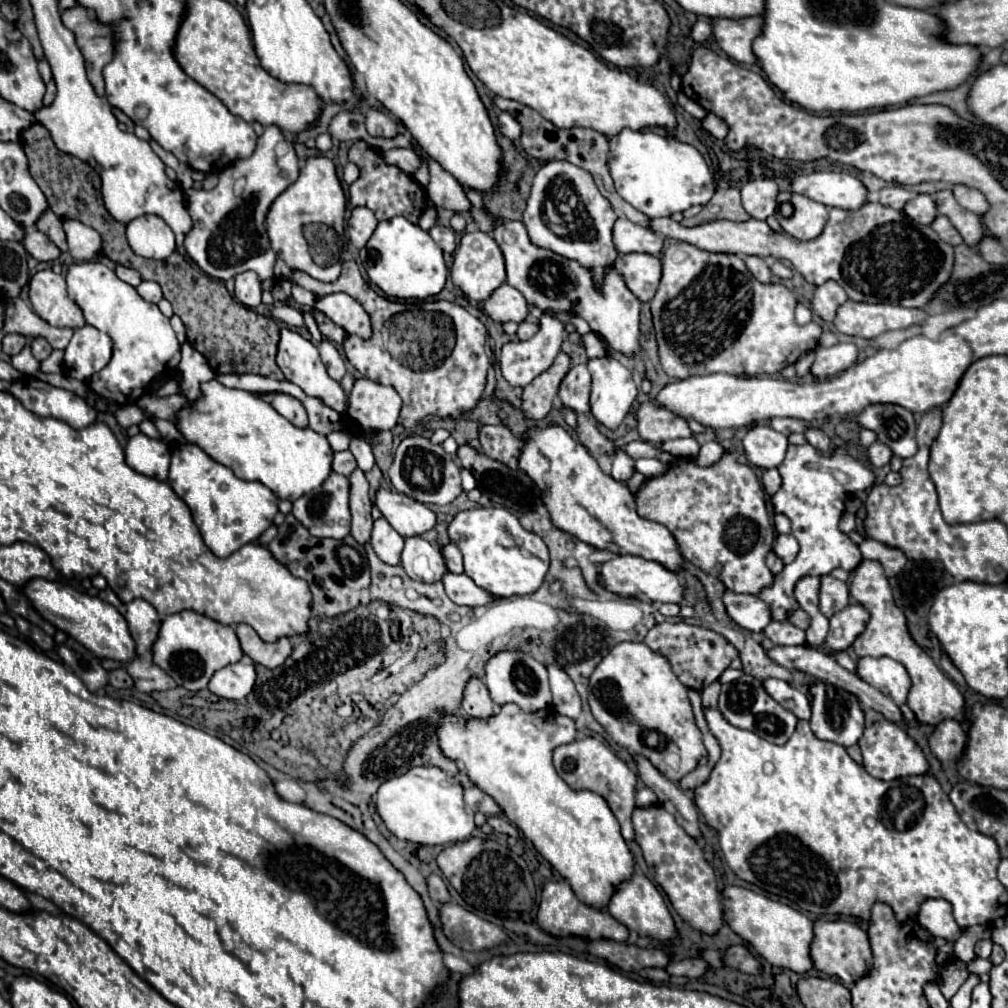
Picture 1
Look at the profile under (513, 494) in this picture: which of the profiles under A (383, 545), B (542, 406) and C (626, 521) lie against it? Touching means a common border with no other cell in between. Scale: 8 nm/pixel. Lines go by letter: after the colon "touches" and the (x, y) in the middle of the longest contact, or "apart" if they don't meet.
A: apart
B: apart
C: touches (534, 482)

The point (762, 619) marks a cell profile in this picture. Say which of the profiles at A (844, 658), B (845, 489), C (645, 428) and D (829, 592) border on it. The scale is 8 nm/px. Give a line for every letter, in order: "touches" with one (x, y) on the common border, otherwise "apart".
A: apart
B: touches (768, 604)
C: apart
D: apart

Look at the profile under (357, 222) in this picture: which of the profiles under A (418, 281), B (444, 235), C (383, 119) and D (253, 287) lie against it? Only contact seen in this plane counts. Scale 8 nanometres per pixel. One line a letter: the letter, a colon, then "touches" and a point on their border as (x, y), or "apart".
A: touches (372, 233)
B: apart
C: apart
D: apart

